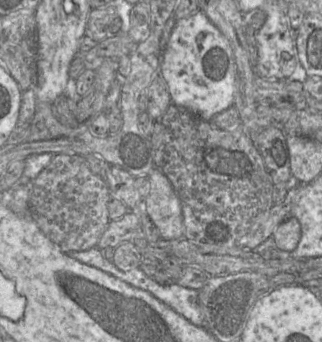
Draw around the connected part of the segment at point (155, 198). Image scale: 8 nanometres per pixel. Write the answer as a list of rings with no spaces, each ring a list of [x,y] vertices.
[[[154,167],[149,173],[150,191],[142,207],[142,215],[148,216],[160,232],[162,239],[169,241],[184,237],[181,201],[169,179]]]

